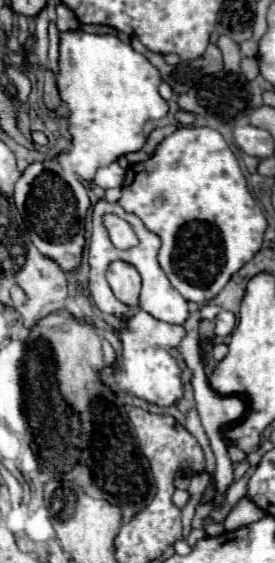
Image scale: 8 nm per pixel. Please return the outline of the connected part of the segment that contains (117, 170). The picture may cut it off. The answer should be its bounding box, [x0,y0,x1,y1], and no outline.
[94,163,126,189]

